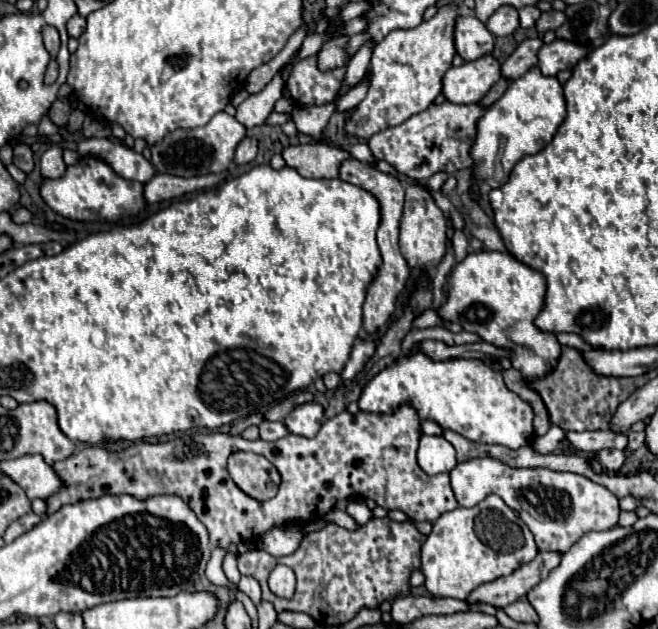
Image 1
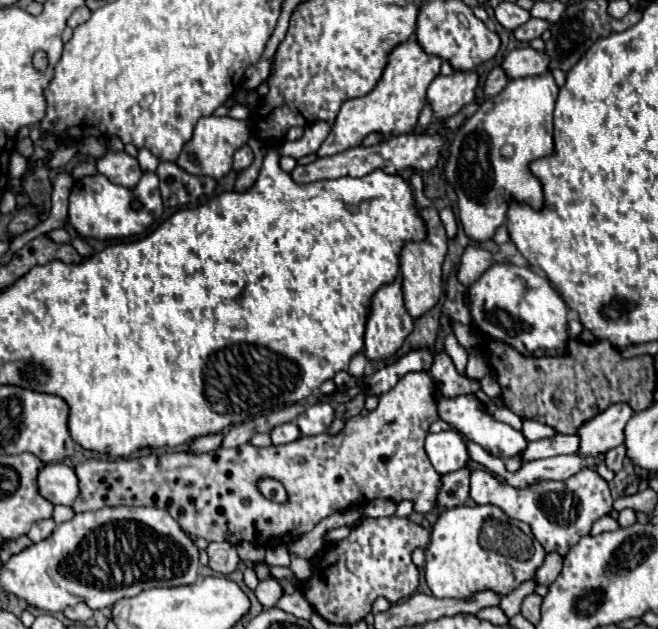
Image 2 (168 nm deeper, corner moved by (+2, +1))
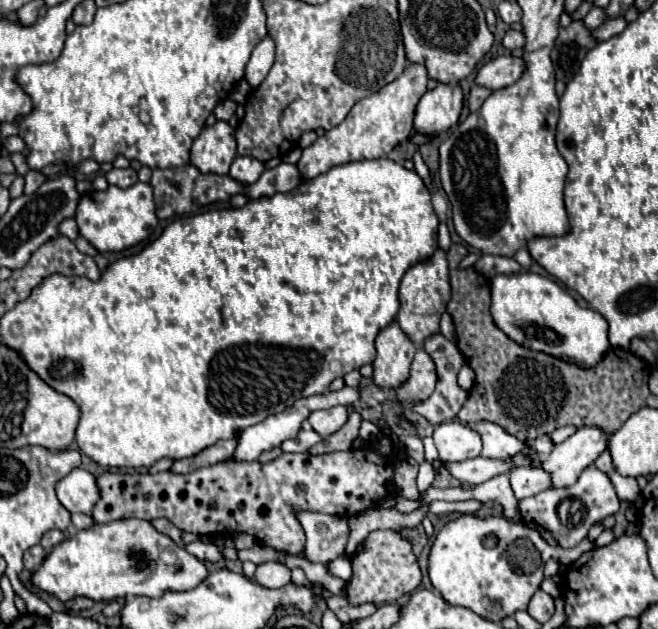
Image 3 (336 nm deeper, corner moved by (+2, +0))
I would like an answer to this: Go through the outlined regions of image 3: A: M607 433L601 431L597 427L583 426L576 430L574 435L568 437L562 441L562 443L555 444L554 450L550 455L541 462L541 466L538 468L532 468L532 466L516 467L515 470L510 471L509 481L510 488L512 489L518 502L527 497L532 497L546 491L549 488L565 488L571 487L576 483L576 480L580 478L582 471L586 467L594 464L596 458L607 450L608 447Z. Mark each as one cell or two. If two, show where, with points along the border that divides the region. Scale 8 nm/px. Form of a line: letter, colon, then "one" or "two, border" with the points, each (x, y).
A: two, border (541, 465), (550, 476), (551, 487)

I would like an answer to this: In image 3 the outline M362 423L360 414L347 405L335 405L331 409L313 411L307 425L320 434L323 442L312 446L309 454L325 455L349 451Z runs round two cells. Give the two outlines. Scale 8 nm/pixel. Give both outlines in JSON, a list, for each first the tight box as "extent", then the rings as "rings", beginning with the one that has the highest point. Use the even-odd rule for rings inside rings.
[{"extent":[307,405,350,440],"rings":[[[335,405],[331,409],[313,411],[308,416],[307,425],[325,440],[348,421],[350,408],[347,405]]]},{"extent":[309,408,362,455],"rings":[[[350,408],[348,421],[346,421],[343,427],[336,431],[336,433],[329,435],[323,442],[312,446],[309,449],[309,454],[325,455],[332,452],[349,451],[349,449],[353,449],[352,443],[355,437],[359,435],[358,429],[360,429],[360,423],[362,423],[360,414],[353,410],[353,408]]]}]

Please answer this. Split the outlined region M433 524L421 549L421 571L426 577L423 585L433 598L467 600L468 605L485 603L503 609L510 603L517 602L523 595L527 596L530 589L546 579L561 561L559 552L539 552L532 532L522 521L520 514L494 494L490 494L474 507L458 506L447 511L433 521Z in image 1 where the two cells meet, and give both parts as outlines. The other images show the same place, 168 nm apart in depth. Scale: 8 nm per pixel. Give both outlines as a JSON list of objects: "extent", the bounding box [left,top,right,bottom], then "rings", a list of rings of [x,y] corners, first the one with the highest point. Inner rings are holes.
[{"extent":[421,494,539,600],"rings":[[[494,494],[474,507],[458,506],[447,511],[433,524],[421,549],[421,571],[426,577],[423,585],[433,598],[467,600],[476,587],[514,573],[539,552],[520,514]]]},{"extent":[467,552,560,609],"rings":[[[538,552],[533,561],[521,565],[514,573],[476,587],[467,595],[467,604],[485,603],[503,609],[510,603],[517,602],[523,595],[527,596],[532,587],[546,579],[550,571],[558,567],[560,561],[559,552]]]}]

